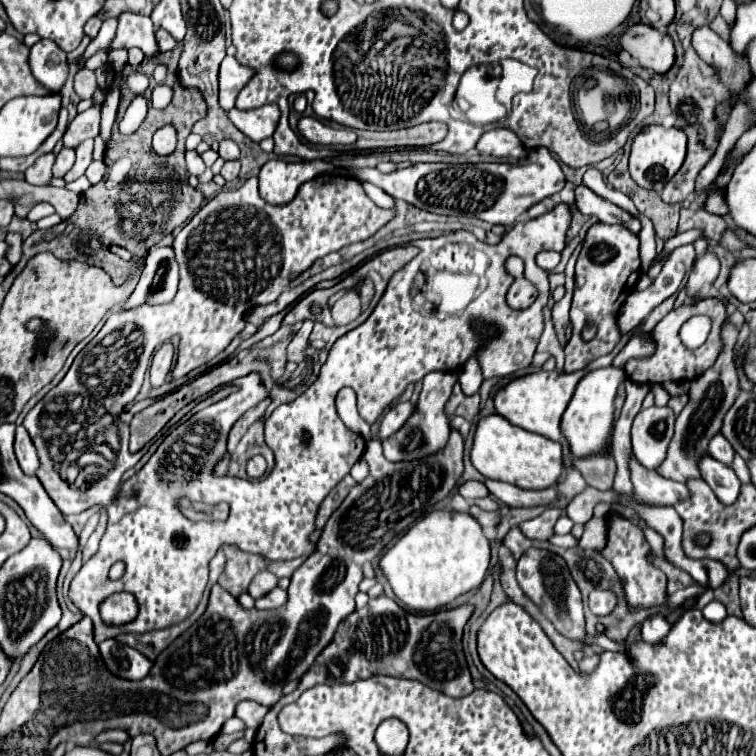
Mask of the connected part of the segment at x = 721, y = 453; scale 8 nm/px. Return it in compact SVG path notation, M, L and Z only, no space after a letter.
M718 432L718 436L710 440L708 452L710 452L710 456L714 456L716 460L720 460L720 462L724 462L724 464L728 464L728 466L732 464L734 448L728 444L728 440L722 436L722 432Z

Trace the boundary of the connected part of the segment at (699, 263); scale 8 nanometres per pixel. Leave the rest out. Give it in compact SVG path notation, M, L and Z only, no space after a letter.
M706 250L702 256L696 258L696 264L694 264L692 270L690 270L688 286L686 286L688 294L690 294L690 296L696 296L706 282L714 282L714 280L716 280L718 272L720 272L718 256L716 256L714 252Z

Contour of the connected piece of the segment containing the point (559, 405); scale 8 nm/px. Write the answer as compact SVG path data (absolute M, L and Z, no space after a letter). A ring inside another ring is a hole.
M621 339L612 353L597 358L590 362L584 370L572 372L572 374L562 374L556 370L552 370L552 372L538 370L538 372L532 372L532 374L526 374L526 376L520 376L520 378L508 382L494 396L496 414L508 418L508 422L512 422L518 428L530 430L534 434L542 434L550 440L560 440L562 438L560 420L562 420L562 414L564 414L564 410L572 398L572 392L574 392L578 380L590 371L611 366L613 359L625 344L624 339Z

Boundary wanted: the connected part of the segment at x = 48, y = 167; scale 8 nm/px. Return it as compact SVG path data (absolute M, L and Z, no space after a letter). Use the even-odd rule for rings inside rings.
M44 154L40 156L26 172L24 172L25 180L37 186L46 186L53 177L52 175L52 164L54 164L54 154Z

